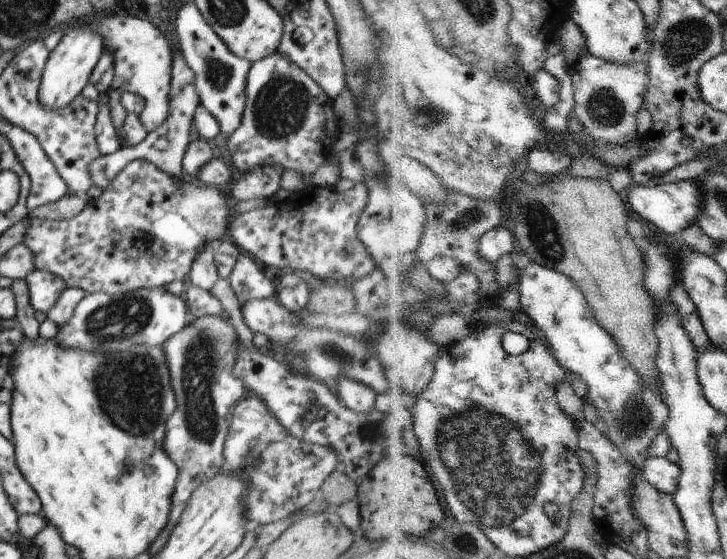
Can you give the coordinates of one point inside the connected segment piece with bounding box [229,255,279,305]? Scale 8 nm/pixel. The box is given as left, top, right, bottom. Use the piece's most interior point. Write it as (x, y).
(247, 280)

